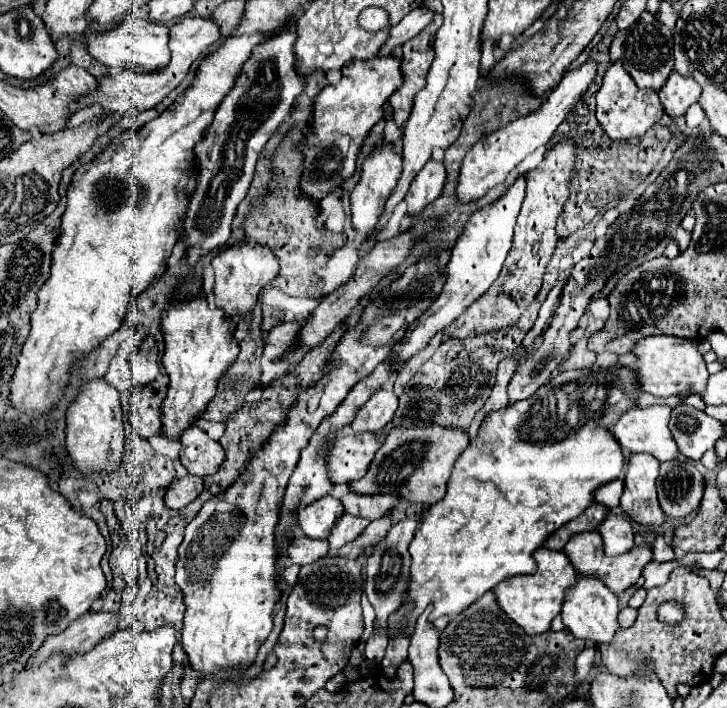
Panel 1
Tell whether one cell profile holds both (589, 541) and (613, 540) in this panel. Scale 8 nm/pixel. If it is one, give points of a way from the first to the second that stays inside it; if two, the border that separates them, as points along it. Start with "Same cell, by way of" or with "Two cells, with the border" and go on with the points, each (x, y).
Two cells, with the border (598, 531), (602, 535), (603, 547), (608, 556), (621, 556), (622, 554), (628, 554), (628, 552), (631, 552), (634, 549), (635, 545)

